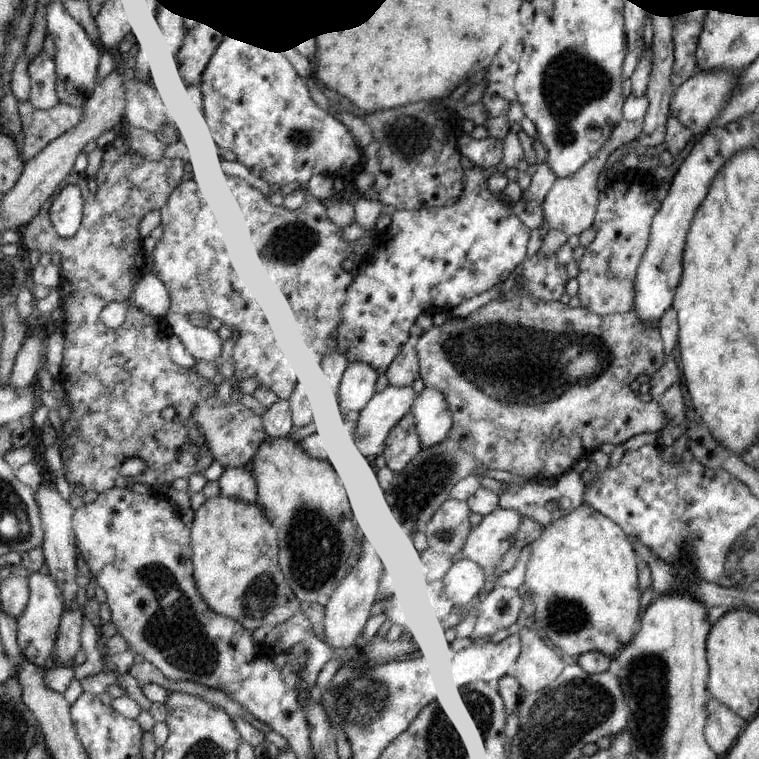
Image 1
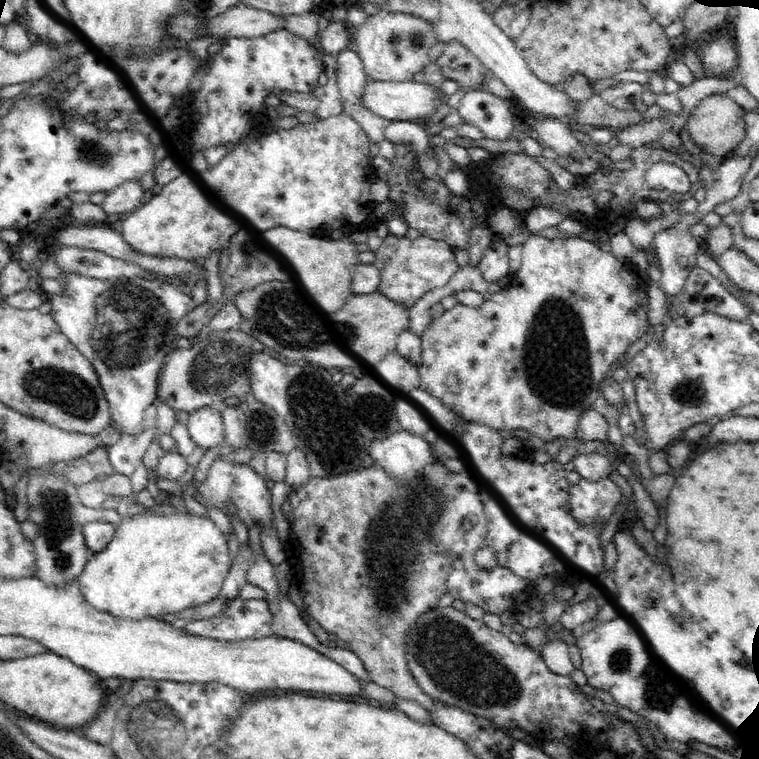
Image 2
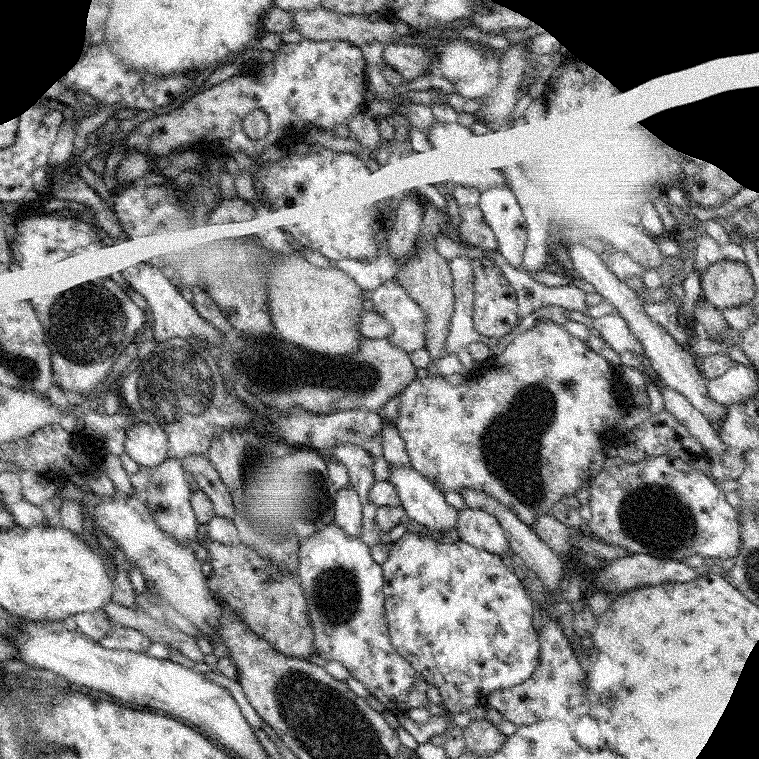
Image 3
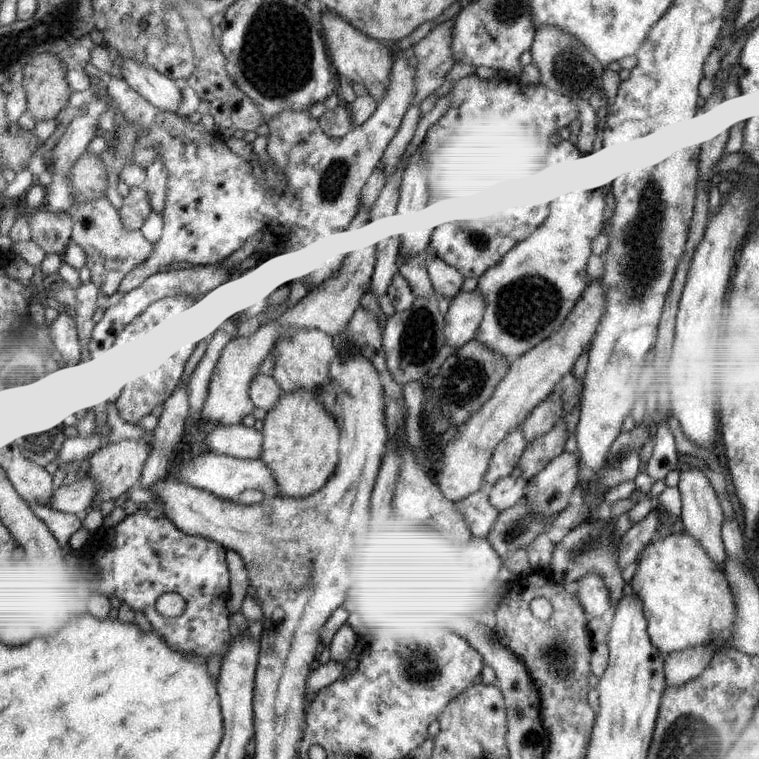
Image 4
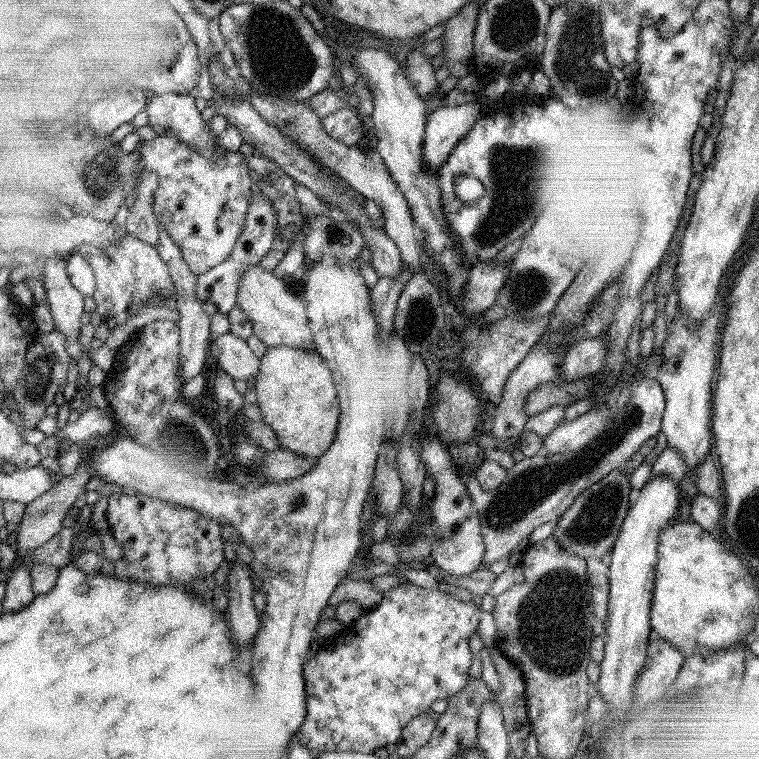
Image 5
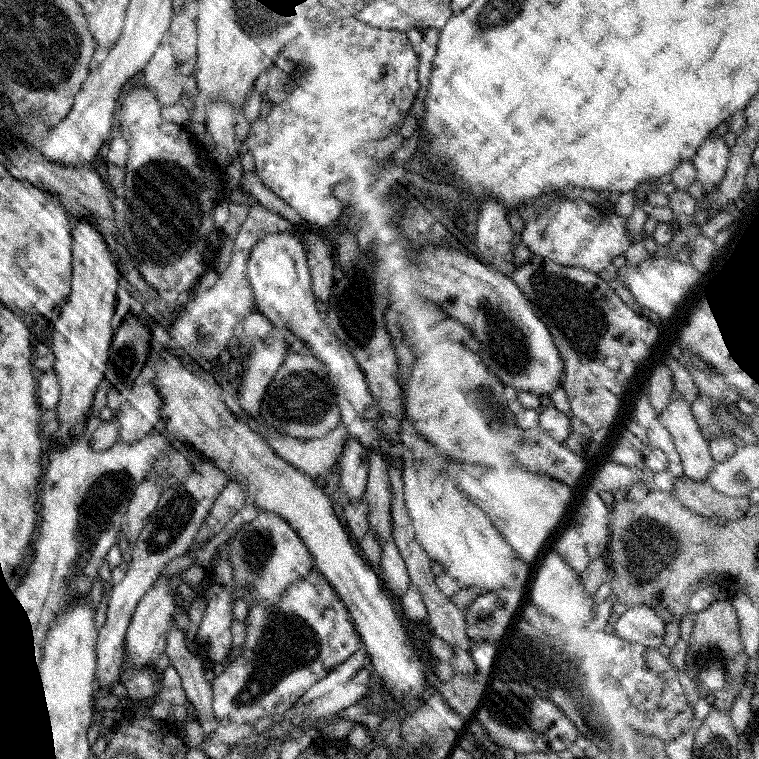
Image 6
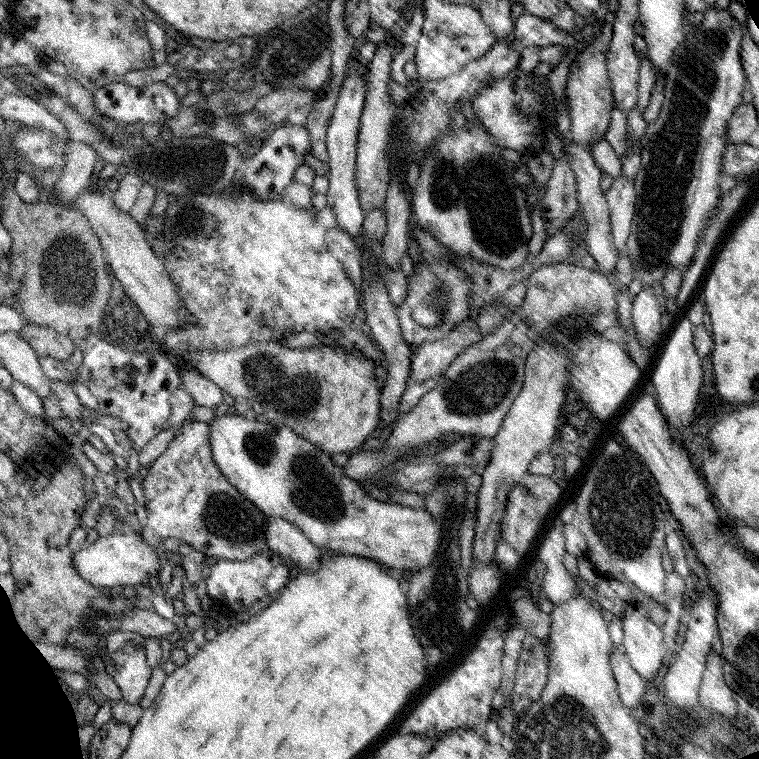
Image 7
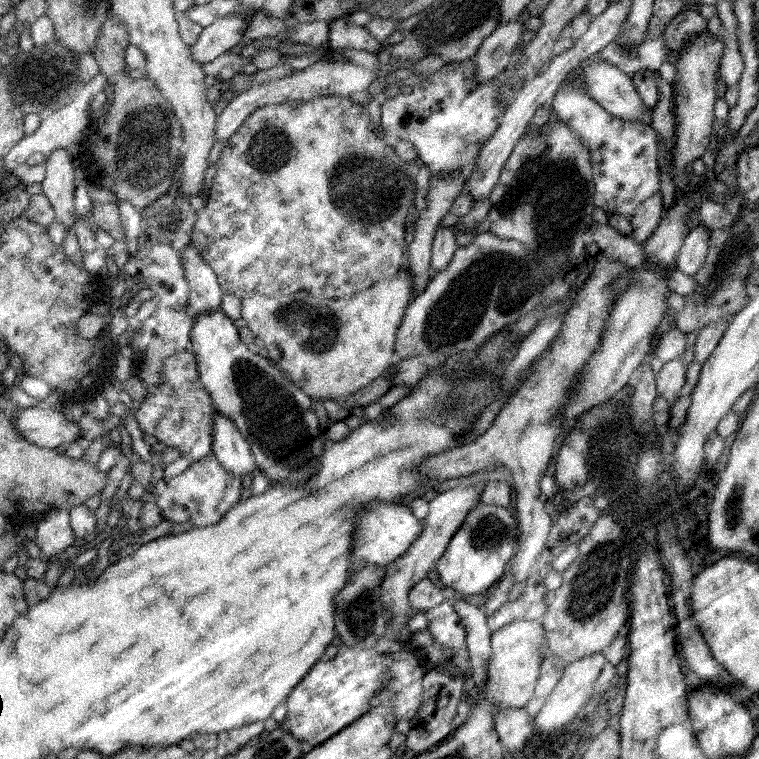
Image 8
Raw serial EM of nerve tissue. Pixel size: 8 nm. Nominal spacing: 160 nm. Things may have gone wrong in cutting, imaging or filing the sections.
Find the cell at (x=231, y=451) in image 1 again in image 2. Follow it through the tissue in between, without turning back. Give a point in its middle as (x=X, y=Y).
(x=412, y=266)

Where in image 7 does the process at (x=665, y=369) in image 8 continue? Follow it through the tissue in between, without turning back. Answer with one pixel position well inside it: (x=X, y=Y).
(x=645, y=315)

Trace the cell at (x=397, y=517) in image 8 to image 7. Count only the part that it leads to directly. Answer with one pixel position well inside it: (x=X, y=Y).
(x=285, y=475)

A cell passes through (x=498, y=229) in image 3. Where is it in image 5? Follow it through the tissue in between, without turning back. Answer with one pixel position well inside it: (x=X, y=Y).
(x=219, y=290)

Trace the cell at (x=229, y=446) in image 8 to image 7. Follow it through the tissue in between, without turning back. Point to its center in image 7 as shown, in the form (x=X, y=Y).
(x=284, y=536)

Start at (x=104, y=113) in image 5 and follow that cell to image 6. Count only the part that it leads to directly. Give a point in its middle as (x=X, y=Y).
(x=637, y=625)

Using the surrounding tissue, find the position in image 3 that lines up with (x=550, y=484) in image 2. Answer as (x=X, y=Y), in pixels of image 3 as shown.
(x=486, y=558)

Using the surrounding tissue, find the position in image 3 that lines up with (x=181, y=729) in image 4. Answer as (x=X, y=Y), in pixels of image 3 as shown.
(x=143, y=62)

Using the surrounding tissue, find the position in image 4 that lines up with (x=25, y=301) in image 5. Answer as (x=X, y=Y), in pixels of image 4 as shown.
(x=21, y=291)

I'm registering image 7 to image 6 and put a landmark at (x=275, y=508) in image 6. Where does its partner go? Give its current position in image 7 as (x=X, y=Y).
(x=480, y=277)

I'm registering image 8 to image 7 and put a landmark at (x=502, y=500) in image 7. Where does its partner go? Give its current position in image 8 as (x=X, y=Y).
(x=451, y=514)

